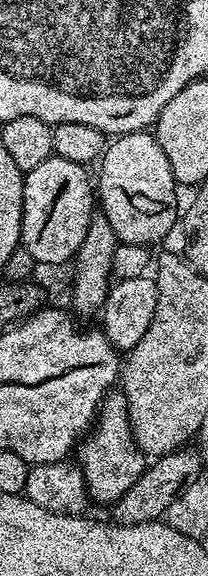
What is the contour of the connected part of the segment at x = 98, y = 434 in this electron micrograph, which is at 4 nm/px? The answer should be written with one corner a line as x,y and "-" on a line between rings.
112,390
100,404
93,427
77,445
77,467
87,483
87,494
92,501
100,500
110,506
141,478
149,460
137,446
127,413
127,399
122,391

